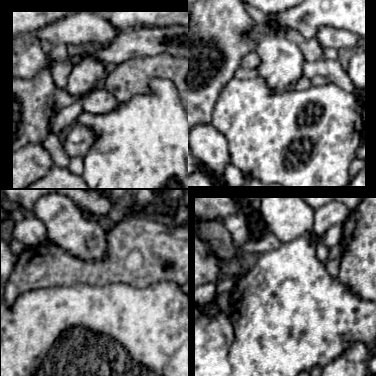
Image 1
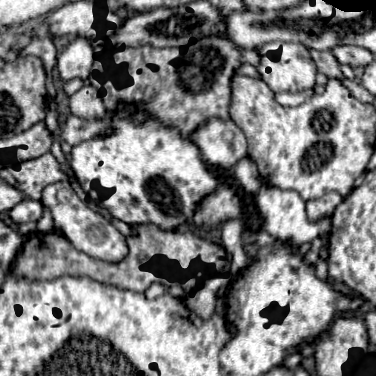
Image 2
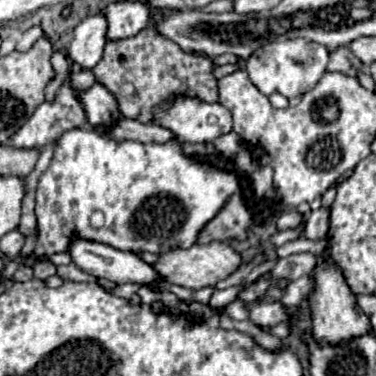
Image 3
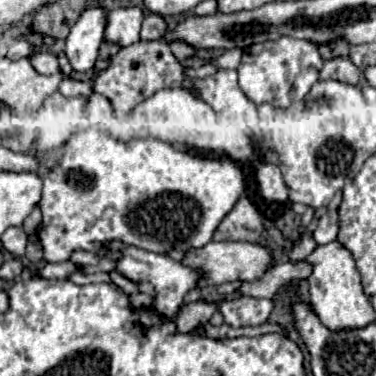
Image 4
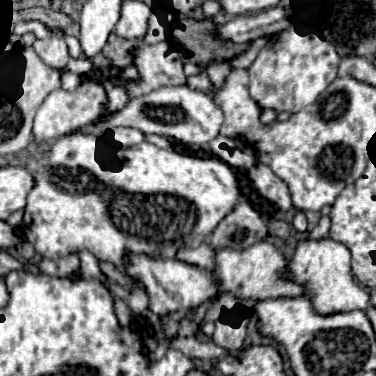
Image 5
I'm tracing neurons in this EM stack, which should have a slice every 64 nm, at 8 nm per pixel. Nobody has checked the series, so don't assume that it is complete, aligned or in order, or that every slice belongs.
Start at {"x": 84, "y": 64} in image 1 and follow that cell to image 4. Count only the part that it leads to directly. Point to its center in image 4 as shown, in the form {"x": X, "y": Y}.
{"x": 83, "y": 42}

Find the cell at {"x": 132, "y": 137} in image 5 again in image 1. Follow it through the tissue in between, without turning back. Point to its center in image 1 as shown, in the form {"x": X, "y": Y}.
{"x": 100, "y": 102}

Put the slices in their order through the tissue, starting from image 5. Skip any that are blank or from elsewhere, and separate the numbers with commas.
5, 4, 3, 2, 1

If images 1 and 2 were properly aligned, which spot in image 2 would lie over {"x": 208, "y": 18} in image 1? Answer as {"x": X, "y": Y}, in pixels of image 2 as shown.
{"x": 215, "y": 13}

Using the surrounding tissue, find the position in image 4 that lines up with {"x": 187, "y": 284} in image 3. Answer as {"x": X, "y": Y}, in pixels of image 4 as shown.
{"x": 202, "y": 280}

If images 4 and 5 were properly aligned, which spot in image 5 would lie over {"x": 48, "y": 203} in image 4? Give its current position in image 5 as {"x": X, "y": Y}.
{"x": 34, "y": 198}

